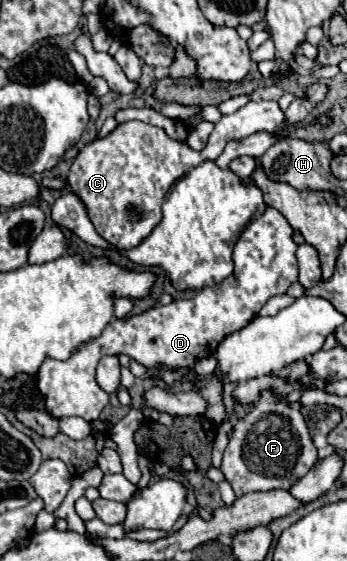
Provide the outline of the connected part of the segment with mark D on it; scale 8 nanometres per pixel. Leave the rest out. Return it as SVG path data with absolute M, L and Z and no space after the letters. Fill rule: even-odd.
M268 207L262 217L248 223L236 241L232 253L234 273L228 279L204 287L192 299L172 301L170 305L152 307L140 315L112 319L102 335L78 345L70 359L46 359L36 373L38 391L46 397L46 411L56 419L70 415L78 415L86 421L98 419L108 403L108 393L96 383L96 365L104 355L128 355L146 367L192 367L196 361L208 357L226 335L248 325L270 297L286 293L288 287L298 281L296 247L292 227L284 215Z

